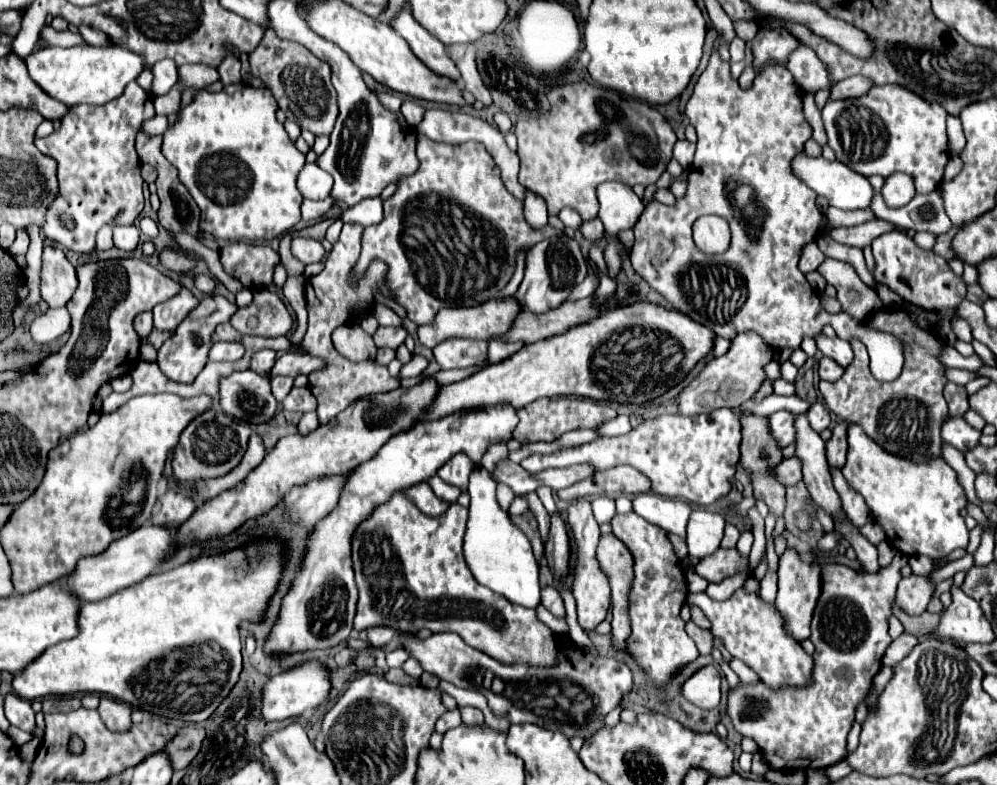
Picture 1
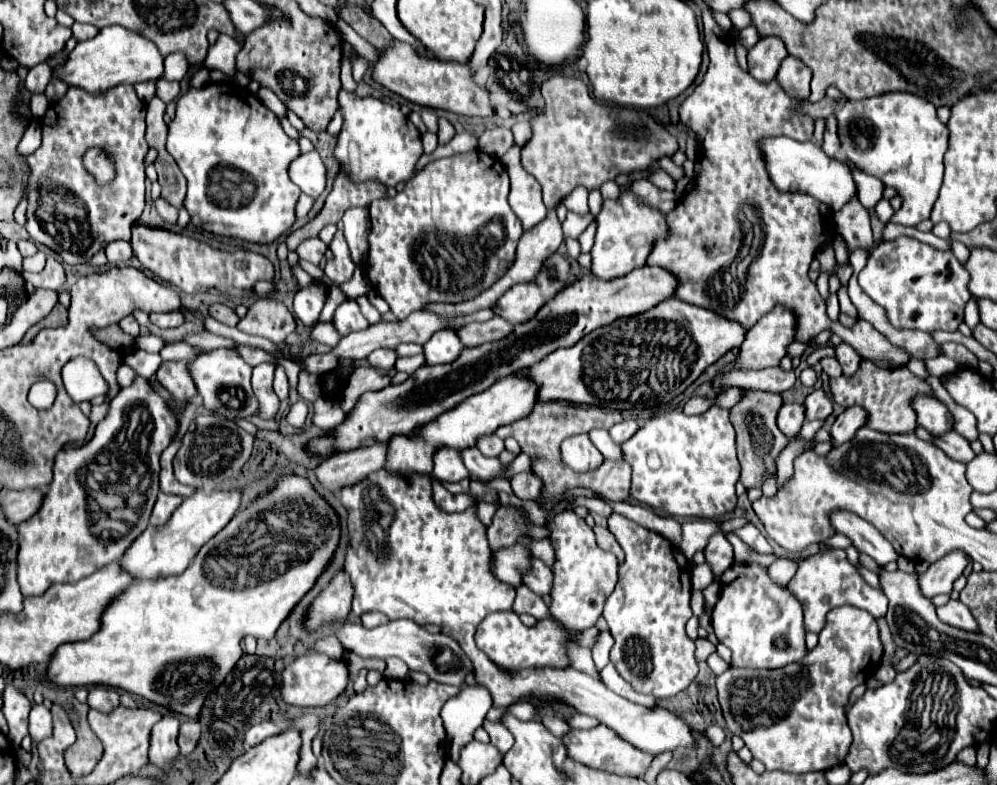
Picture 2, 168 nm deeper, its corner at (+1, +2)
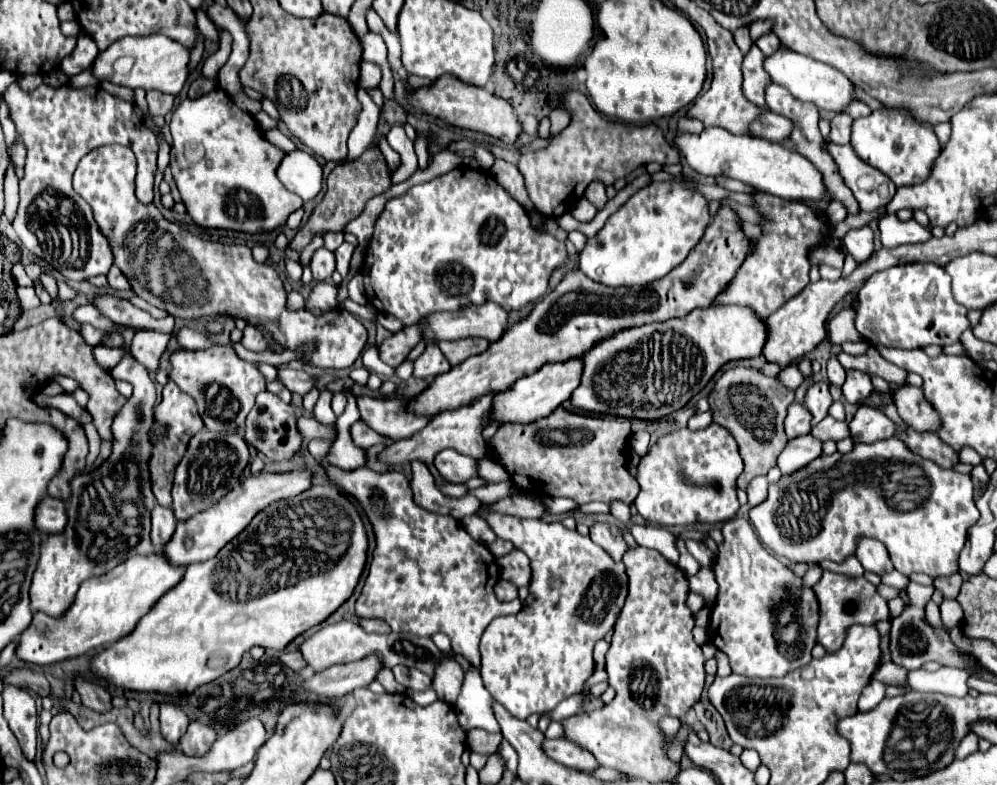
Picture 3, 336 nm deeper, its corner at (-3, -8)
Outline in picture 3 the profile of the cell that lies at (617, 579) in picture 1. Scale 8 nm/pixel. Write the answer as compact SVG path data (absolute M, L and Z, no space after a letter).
M596 523L590 527L590 539L604 547L606 553L614 559L614 561L620 561L622 555L626 553L628 545L624 543L622 539L622 533L620 533L620 527L614 525L614 523Z

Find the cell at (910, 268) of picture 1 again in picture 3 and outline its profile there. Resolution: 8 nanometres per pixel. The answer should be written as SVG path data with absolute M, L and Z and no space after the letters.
M906 263L906 265L894 265L890 269L874 273L866 285L858 291L858 309L856 309L856 329L868 339L868 341L880 341L886 347L898 347L898 349L922 349L928 345L952 345L960 341L960 335L970 327L966 313L968 309L958 305L952 295L952 277L944 273L946 269L936 263Z

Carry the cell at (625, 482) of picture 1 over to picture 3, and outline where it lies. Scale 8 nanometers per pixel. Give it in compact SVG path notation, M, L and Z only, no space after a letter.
M558 407L542 421L534 421L528 425L502 425L492 437L492 445L496 445L496 461L508 469L514 485L522 491L530 489L530 493L538 493L538 497L568 497L580 505L588 501L604 501L608 505L612 501L622 501L630 505L638 495L638 481L626 469L628 435L628 421L612 421L596 415L578 415Z

